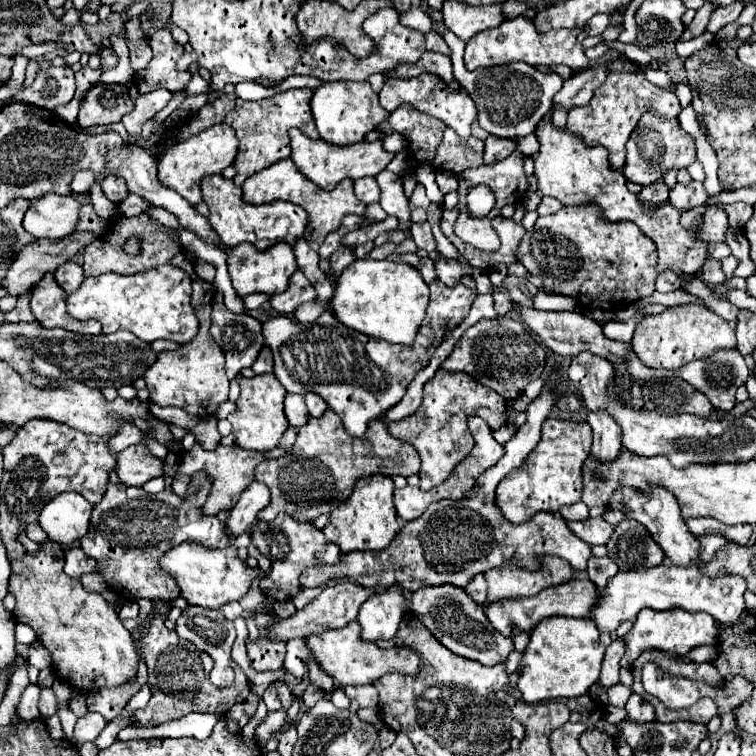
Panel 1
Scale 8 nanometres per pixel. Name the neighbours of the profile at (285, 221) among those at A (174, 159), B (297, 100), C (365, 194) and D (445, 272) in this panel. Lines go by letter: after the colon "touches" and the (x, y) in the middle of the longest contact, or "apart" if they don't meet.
A: touches (201, 182)
B: touches (236, 183)
C: apart
D: apart

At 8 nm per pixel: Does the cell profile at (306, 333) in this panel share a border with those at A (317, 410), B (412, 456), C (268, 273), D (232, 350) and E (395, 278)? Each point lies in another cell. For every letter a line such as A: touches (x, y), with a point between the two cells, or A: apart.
A: touches (322, 398)
B: touches (344, 425)
C: apart
D: touches (262, 335)
E: touches (384, 338)

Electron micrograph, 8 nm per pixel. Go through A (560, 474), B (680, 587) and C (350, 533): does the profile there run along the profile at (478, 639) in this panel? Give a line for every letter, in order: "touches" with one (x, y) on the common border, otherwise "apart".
A: apart
B: apart
C: apart

